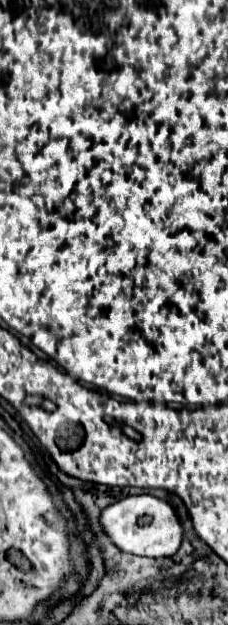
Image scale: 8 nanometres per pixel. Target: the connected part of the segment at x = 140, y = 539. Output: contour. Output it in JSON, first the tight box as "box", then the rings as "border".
{"box":[99,495,181,557],"border":[[[133,495],[125,497],[109,507],[105,507],[99,515],[103,533],[125,553],[141,555],[141,557],[171,557],[181,545],[181,523],[173,507],[167,501],[161,501],[153,495]]]}

